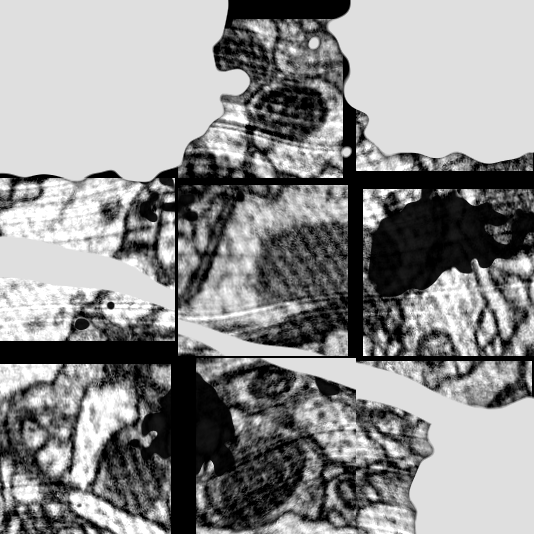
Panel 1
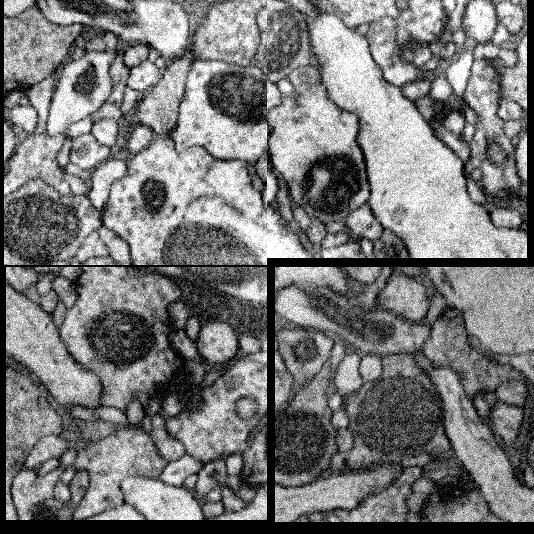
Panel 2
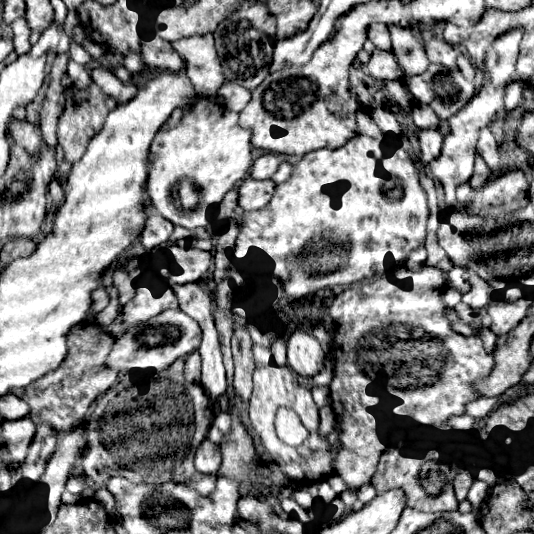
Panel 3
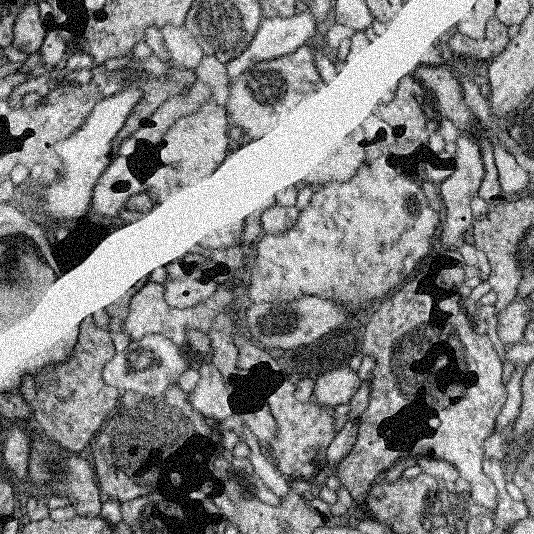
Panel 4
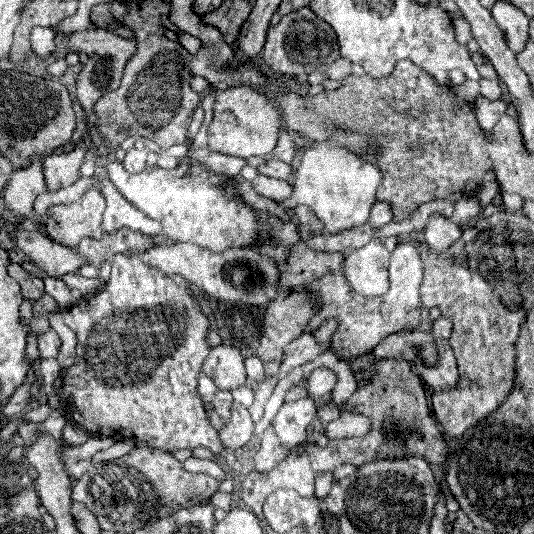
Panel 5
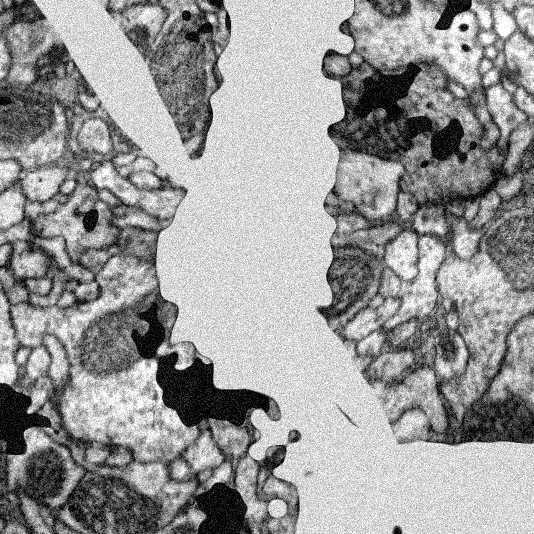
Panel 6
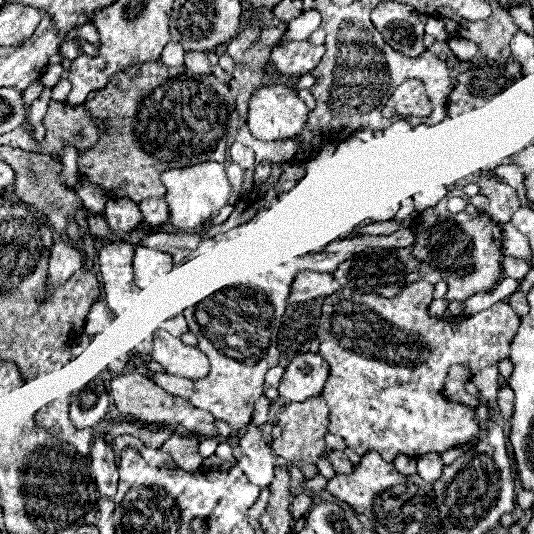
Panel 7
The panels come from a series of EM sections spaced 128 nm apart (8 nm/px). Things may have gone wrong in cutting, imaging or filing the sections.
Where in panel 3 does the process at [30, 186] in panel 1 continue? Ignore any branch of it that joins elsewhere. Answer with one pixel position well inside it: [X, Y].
[14, 249]

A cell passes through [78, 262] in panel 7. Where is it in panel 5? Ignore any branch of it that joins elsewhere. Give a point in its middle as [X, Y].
[440, 234]

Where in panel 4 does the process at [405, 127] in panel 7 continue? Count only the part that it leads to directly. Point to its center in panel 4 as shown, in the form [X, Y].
[360, 242]

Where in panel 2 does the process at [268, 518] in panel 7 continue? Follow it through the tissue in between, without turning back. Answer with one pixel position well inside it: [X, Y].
[305, 350]

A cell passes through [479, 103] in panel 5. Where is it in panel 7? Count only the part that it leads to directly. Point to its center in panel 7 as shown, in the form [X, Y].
[62, 90]

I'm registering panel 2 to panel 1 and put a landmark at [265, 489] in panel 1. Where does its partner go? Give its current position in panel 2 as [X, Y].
[293, 454]

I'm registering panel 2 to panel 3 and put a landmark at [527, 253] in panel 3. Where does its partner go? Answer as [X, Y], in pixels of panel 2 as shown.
[10, 233]

